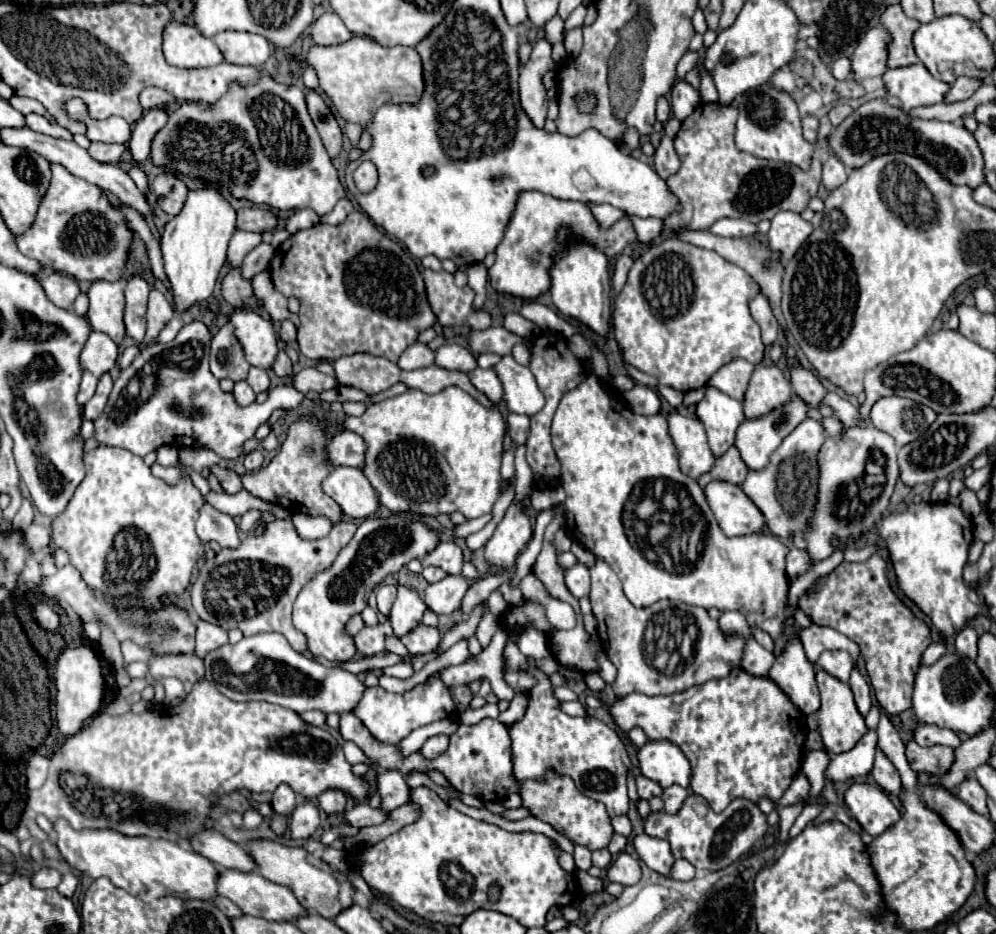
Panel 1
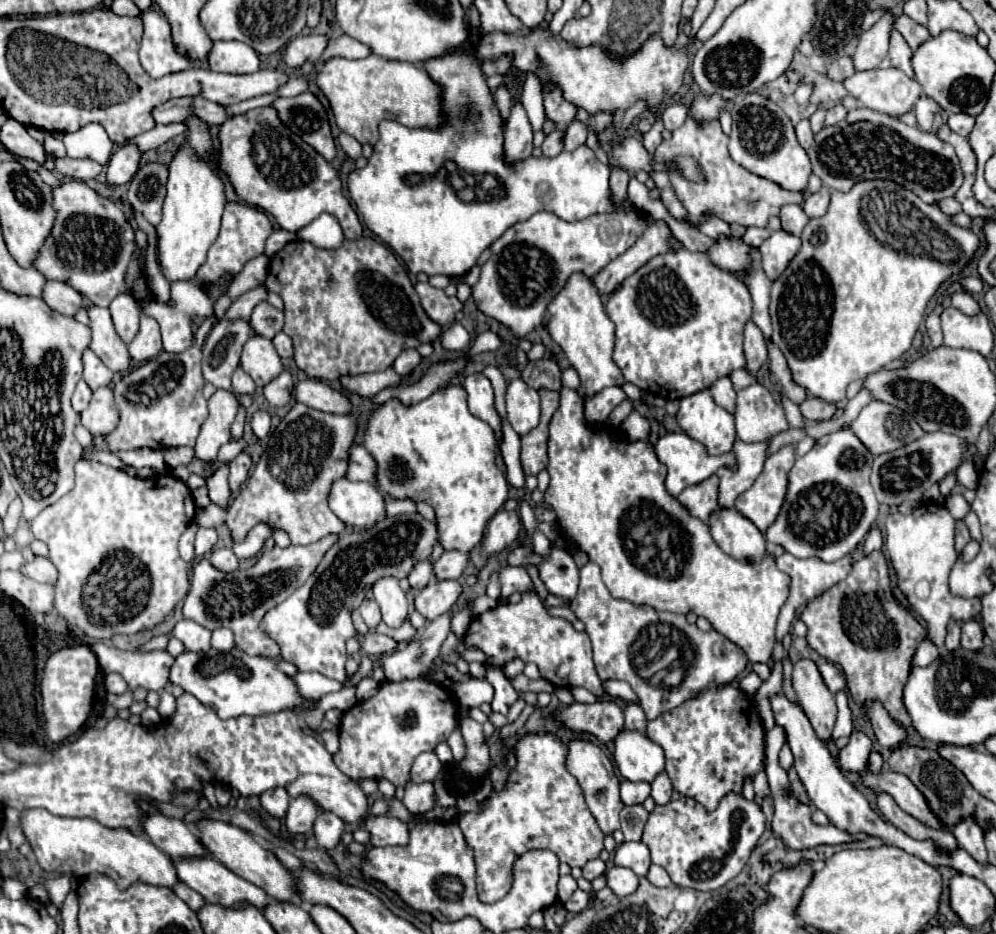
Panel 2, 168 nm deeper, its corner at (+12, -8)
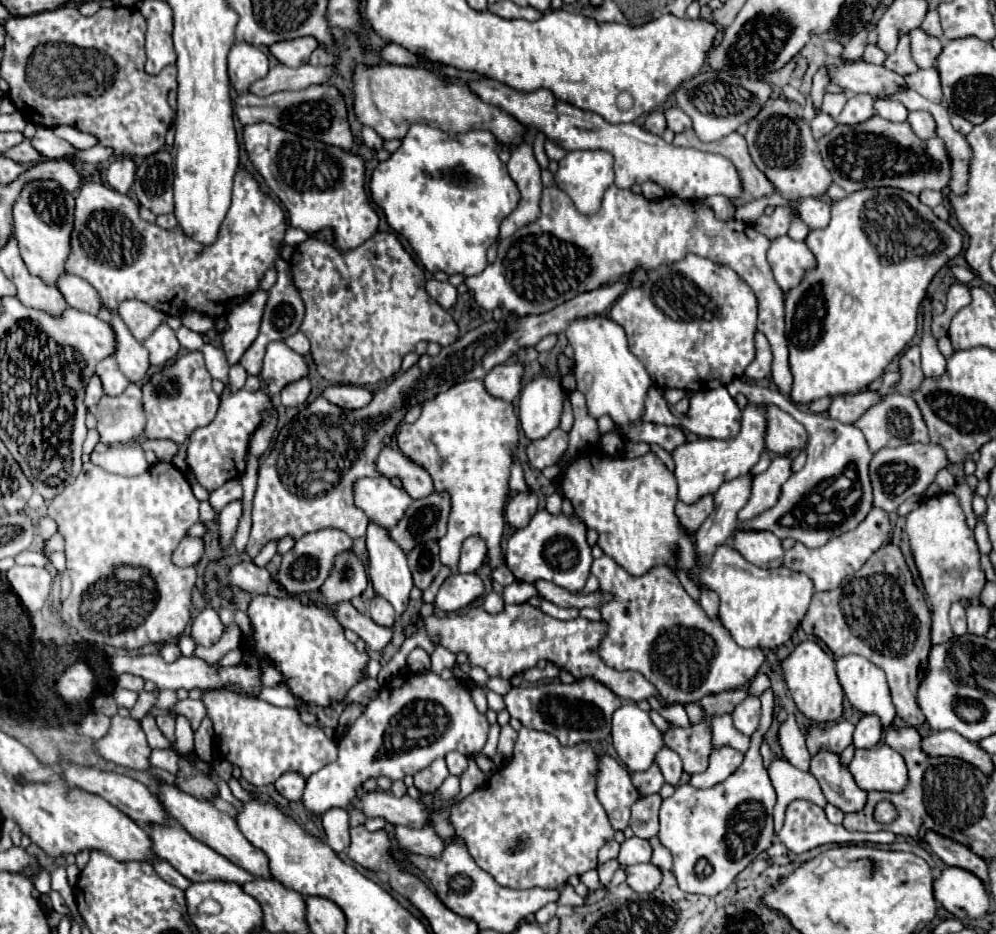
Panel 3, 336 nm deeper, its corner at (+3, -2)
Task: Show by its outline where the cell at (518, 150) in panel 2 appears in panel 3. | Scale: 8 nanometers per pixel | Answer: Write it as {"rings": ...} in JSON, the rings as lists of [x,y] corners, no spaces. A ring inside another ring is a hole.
{"rings":[[[521,141],[519,145],[511,149],[511,159],[507,163],[507,169],[521,191],[521,203],[503,221],[499,239],[513,235],[521,225],[527,225],[529,221],[535,221],[539,217],[539,201],[541,201],[541,191],[543,191],[541,167],[535,159],[531,143]]]}

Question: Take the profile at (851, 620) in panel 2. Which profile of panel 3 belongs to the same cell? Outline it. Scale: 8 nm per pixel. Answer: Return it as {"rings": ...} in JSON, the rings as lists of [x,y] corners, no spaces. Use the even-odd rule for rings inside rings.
{"rings":[[[893,543],[883,545],[857,573],[843,579],[837,589],[815,593],[807,615],[801,621],[801,629],[825,641],[835,657],[855,653],[881,667],[887,675],[897,717],[905,723],[915,723],[915,727],[925,723],[915,693],[927,671],[931,613],[913,583],[899,547]]]}

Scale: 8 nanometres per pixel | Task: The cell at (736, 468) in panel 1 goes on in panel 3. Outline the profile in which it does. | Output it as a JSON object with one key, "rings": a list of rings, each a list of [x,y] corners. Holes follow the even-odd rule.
{"rings":[[[709,493],[709,495],[701,497],[699,501],[695,501],[693,505],[687,505],[687,503],[683,503],[683,501],[677,501],[675,513],[677,513],[681,525],[683,525],[687,531],[697,531],[697,529],[703,525],[703,521],[711,515],[713,505],[715,505],[715,501],[713,501],[713,495]]]}

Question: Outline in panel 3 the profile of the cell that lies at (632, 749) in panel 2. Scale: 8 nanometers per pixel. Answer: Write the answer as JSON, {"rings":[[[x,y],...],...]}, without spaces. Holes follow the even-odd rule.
{"rings":[[[625,703],[613,713],[613,747],[629,771],[647,771],[663,749],[663,735],[635,703]]]}

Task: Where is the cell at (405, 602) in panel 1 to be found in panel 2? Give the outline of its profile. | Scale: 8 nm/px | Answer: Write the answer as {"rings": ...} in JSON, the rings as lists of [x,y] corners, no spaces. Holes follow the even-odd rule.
{"rings":[[[382,577],[372,585],[374,601],[382,609],[382,621],[390,627],[400,627],[408,615],[406,593],[400,589],[398,579]]]}

